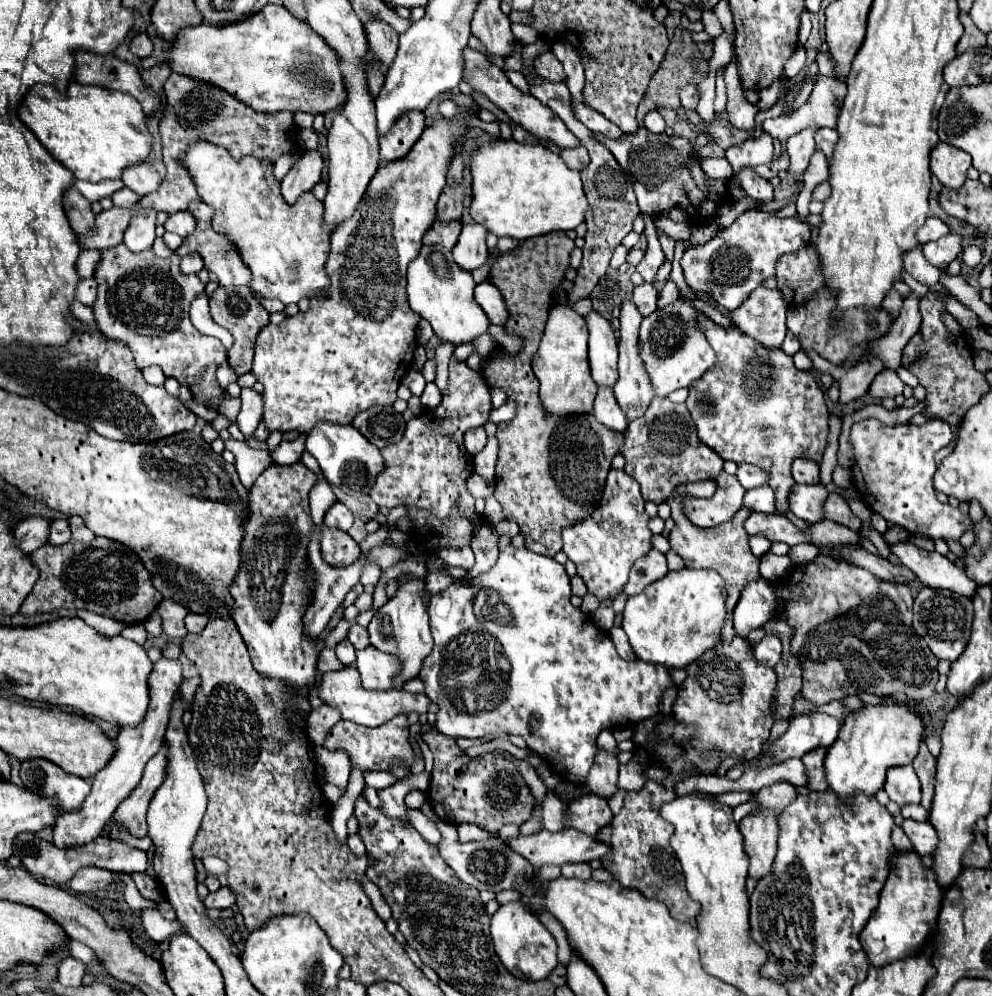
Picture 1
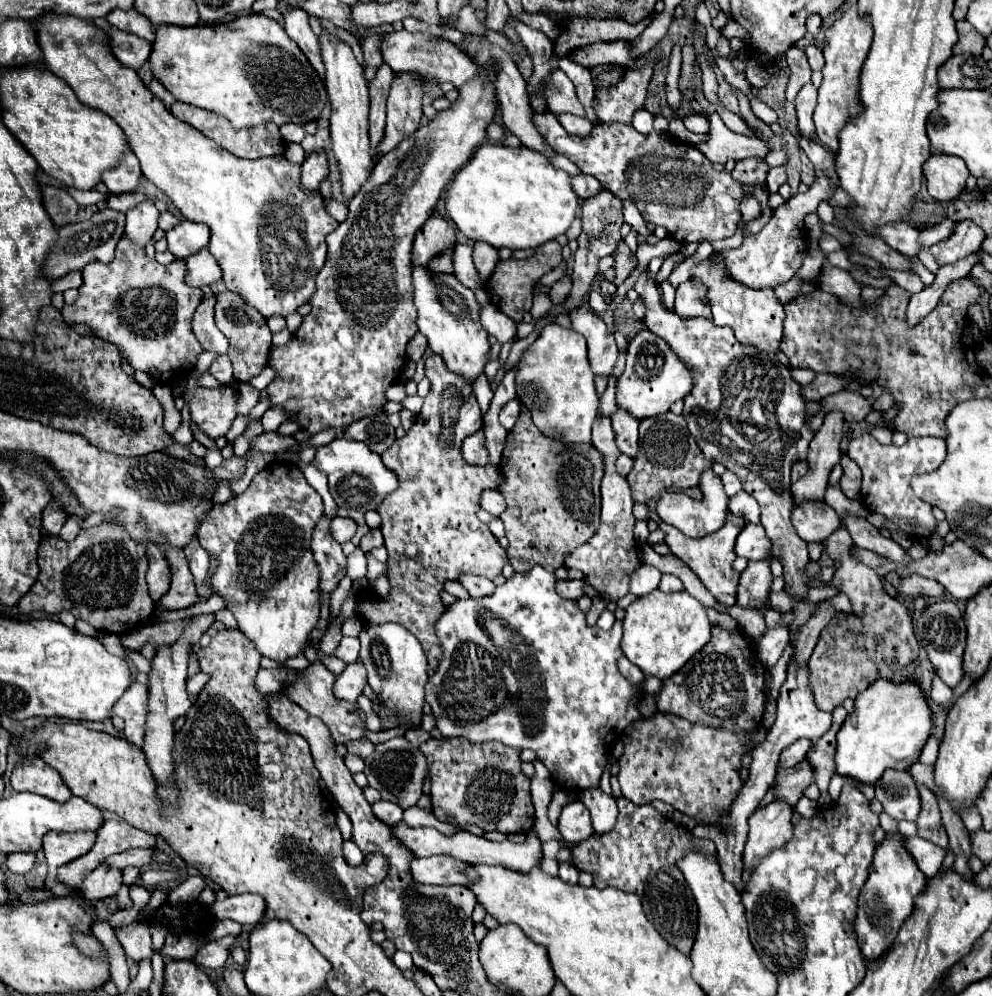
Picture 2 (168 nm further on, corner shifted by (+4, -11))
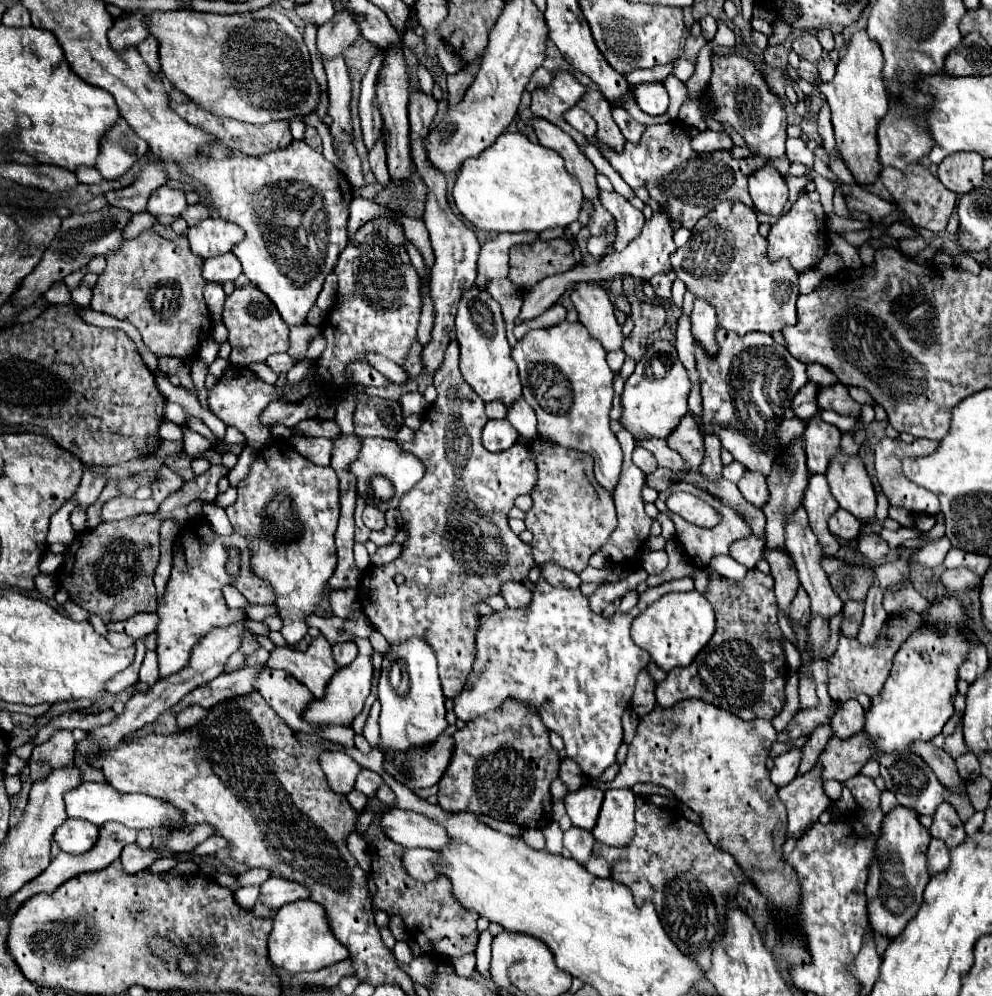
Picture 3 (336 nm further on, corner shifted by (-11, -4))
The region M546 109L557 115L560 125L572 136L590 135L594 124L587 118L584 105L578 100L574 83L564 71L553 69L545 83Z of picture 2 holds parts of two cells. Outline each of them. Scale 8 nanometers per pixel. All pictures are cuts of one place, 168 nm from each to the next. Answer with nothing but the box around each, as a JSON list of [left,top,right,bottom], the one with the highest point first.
[[545,69,587,118],[557,113,594,137]]

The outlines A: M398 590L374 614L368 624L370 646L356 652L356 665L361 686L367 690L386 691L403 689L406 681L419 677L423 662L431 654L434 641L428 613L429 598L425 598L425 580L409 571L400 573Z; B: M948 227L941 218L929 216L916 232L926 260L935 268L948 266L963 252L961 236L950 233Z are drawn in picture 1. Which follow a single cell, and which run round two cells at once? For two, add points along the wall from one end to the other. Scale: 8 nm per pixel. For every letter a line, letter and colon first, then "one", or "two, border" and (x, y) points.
A: two, border (371, 645), (384, 652), (392, 653), (399, 658), (400, 672), (392, 681), (394, 688)
B: two, border (949, 232), (938, 239), (926, 241), (921, 245)

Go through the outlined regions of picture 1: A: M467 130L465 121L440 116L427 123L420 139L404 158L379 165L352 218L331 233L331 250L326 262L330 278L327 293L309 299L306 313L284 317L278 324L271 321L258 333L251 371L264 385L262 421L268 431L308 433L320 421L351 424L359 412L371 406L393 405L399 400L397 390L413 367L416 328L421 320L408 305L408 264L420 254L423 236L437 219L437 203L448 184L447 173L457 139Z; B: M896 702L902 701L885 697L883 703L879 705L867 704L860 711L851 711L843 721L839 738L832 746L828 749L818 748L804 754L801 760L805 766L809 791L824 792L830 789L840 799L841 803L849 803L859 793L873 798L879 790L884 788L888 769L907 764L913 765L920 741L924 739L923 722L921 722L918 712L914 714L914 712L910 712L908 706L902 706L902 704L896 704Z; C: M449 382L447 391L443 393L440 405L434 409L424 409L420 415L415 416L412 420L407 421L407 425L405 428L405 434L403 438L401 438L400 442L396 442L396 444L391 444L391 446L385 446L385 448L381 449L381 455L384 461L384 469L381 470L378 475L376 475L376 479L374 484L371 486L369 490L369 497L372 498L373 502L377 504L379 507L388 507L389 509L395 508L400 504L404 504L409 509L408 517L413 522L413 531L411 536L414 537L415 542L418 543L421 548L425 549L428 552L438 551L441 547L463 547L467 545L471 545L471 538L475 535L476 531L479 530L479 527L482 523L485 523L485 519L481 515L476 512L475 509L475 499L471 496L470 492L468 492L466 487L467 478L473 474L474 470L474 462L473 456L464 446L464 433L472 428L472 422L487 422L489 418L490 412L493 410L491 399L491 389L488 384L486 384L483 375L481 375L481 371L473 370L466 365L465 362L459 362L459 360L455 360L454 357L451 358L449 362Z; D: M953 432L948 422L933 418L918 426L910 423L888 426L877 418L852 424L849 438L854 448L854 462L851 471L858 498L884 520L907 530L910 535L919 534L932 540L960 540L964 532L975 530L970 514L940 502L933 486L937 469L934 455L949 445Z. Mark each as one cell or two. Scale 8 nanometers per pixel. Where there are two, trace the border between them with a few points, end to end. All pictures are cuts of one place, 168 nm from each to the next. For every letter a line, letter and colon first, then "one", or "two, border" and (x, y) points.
A: one
B: two, border (827, 749), (822, 762), (827, 788)
C: one
D: one

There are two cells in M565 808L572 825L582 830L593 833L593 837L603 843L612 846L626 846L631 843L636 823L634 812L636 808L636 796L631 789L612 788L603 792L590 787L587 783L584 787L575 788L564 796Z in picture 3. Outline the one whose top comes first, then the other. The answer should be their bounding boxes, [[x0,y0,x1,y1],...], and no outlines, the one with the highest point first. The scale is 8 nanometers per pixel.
[[564,787,604,832],[593,789,636,847]]

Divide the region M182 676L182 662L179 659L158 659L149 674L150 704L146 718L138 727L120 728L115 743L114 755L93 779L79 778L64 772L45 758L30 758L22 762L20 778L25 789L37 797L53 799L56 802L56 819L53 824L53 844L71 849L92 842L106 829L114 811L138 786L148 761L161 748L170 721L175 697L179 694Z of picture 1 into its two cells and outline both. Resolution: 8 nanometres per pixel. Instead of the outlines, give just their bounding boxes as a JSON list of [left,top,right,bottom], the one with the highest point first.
[[53,659,182,849],[20,758,91,818]]

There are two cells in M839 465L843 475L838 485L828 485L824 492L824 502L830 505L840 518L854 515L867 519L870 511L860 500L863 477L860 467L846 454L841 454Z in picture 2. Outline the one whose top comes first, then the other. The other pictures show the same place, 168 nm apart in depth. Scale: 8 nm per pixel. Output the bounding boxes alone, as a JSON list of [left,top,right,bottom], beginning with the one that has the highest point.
[[838,453,863,500],[824,485,871,519]]

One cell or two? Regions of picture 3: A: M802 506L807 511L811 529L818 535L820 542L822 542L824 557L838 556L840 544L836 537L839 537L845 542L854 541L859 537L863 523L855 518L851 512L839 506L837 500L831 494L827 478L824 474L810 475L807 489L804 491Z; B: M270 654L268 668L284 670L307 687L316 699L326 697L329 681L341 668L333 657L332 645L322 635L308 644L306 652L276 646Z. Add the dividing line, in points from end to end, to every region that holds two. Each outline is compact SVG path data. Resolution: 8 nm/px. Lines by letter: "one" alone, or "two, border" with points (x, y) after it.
A: two, border (839, 506), (826, 521), (828, 531), (835, 537)
B: one

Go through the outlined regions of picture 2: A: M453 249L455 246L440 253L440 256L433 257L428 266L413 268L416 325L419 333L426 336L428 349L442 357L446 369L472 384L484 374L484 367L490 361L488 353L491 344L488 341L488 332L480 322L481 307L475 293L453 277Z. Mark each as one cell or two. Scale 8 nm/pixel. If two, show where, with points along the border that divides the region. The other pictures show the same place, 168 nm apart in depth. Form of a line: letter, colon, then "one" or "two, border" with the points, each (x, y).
A: two, border (426, 268), (433, 273), (447, 273), (452, 276)

